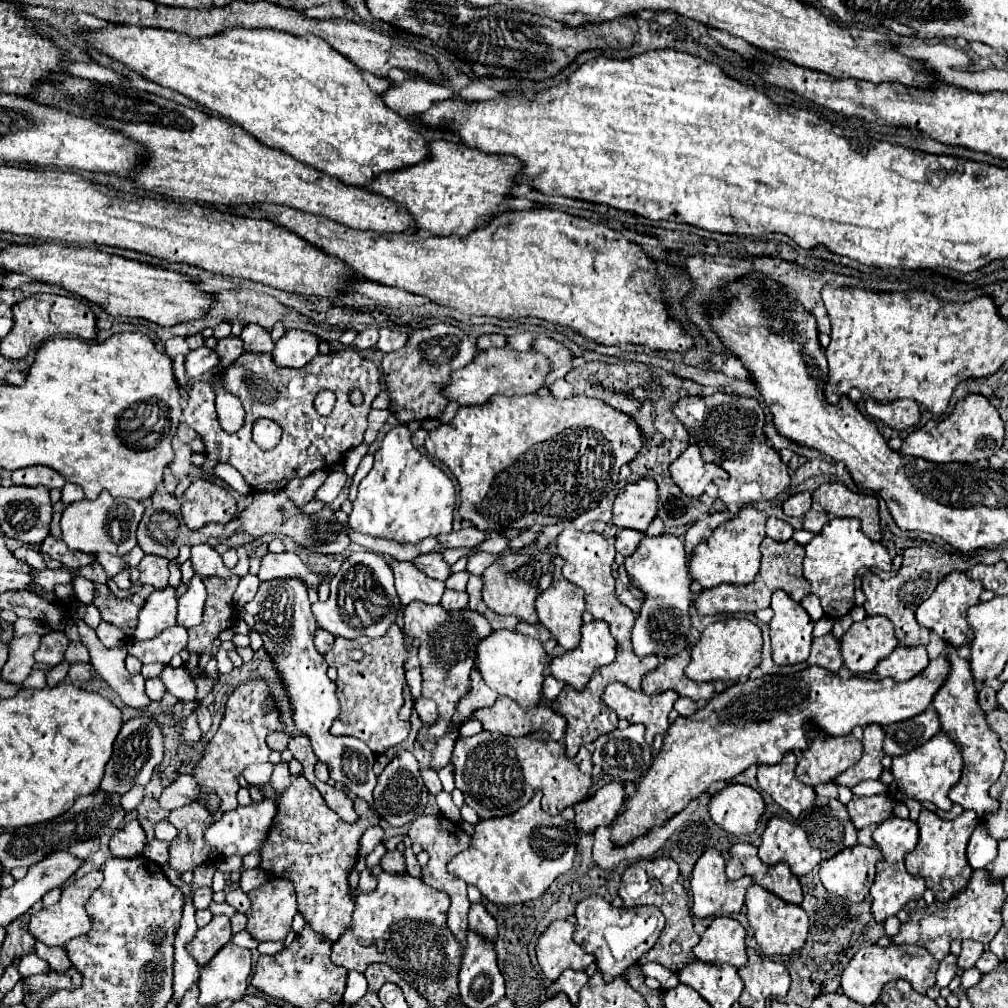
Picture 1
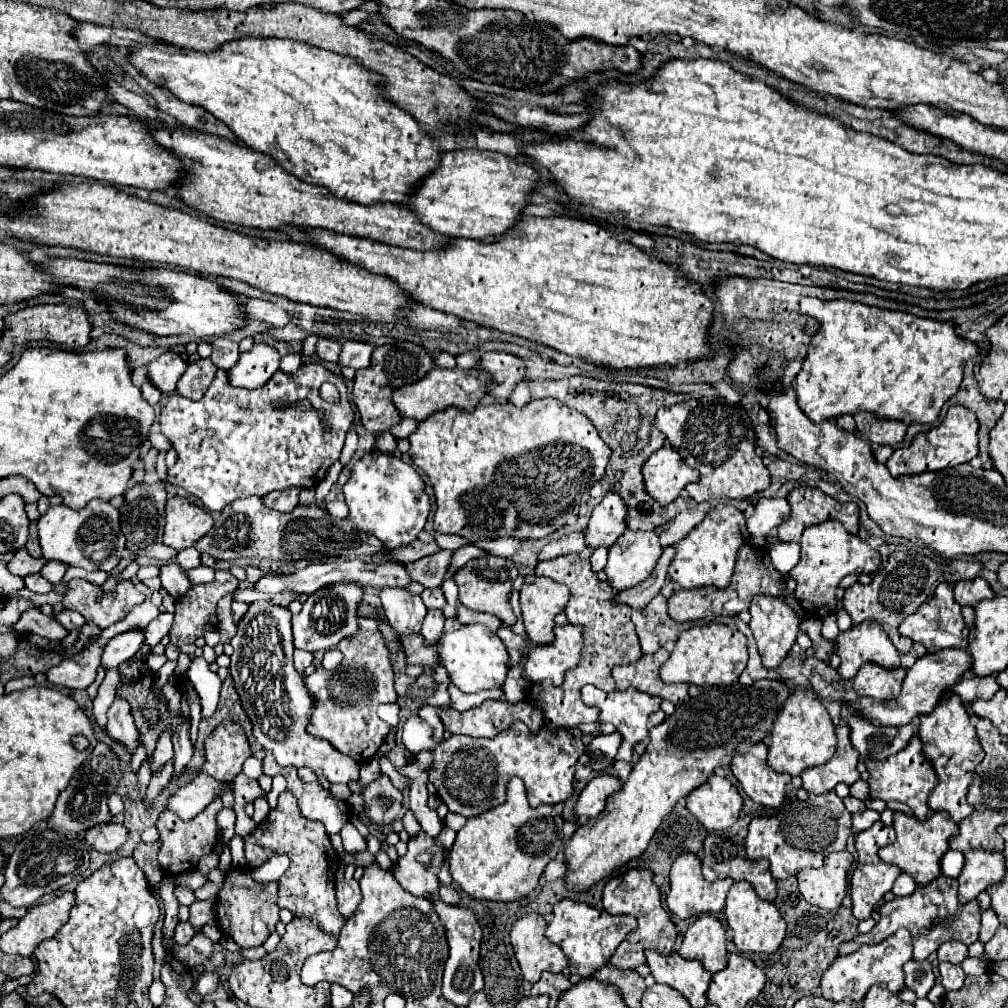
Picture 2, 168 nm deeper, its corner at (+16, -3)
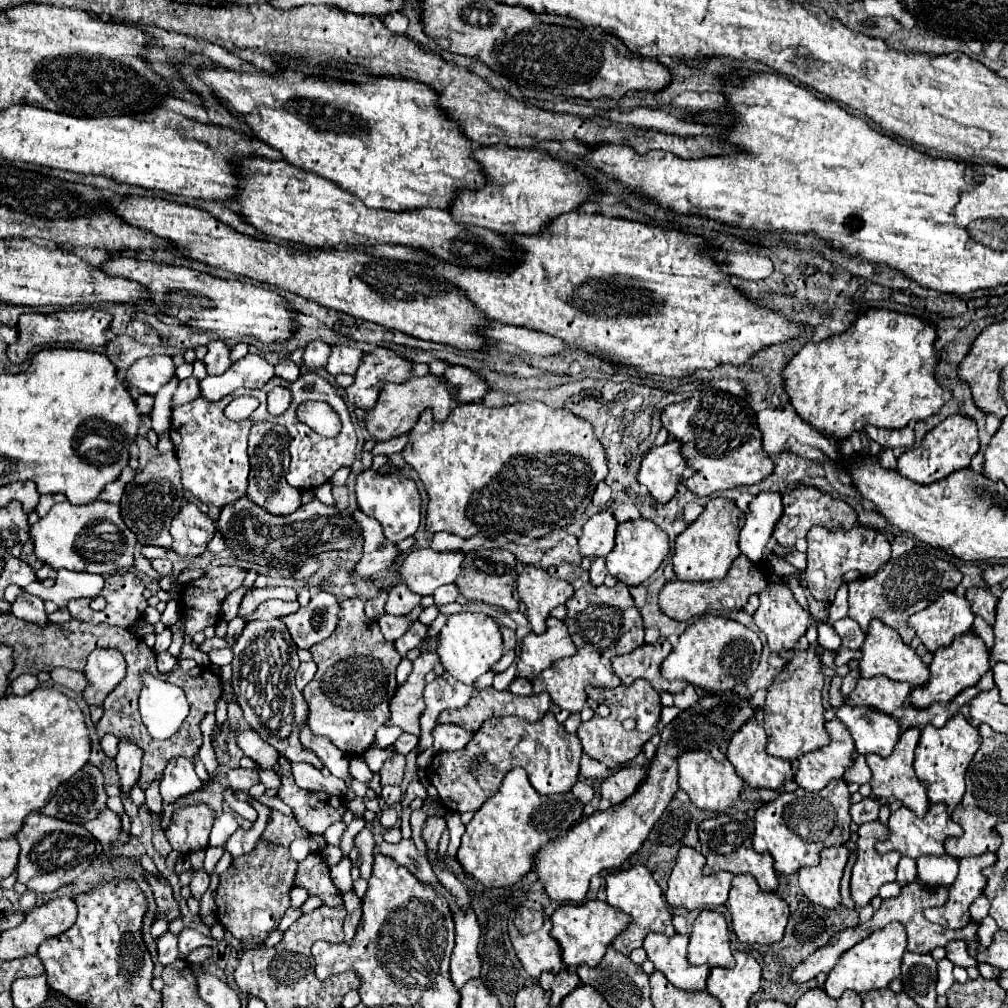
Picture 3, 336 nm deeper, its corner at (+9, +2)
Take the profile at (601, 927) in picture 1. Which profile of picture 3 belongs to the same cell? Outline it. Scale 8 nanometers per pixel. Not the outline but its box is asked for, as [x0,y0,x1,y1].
[551,900,631,966]

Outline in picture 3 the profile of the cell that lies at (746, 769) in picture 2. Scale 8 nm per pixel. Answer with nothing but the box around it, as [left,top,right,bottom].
[727,718,795,790]

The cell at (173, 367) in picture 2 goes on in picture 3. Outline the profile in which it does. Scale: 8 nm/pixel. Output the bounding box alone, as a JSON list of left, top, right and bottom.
[125,356,173,396]

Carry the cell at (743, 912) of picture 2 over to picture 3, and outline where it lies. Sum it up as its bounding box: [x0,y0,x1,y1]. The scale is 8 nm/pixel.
[727,874,789,944]

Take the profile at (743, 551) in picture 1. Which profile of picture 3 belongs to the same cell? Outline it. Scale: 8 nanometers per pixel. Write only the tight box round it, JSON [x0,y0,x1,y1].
[673,498,745,580]

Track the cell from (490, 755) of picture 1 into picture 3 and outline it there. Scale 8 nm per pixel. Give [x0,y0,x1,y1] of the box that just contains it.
[427,712,583,814]

